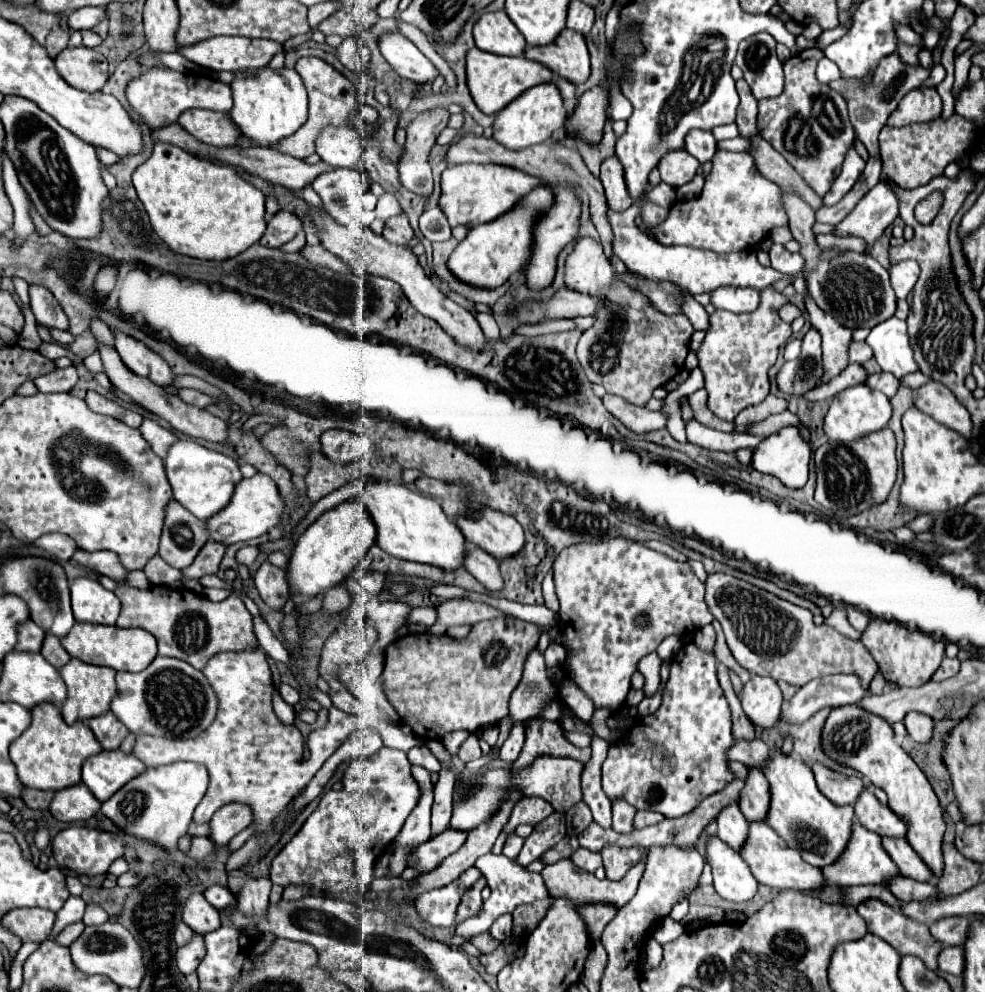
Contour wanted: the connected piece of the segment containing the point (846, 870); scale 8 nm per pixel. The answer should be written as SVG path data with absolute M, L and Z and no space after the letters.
M858 824L854 826L852 840L850 840L846 852L842 854L842 858L838 862L822 868L822 872L830 886L858 886L858 884L884 884L886 886L892 878L896 878L900 874L898 866L892 862L892 858L884 850L882 838Z

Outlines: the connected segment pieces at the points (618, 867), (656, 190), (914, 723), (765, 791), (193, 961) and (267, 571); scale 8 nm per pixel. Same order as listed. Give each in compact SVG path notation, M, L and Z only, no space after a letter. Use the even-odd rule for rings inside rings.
M606 846L602 850L606 878L622 880L626 876L626 872L638 862L638 858L642 858L642 852L638 852L636 848L622 848L620 850L614 846Z
M660 182L658 186L654 186L654 188L648 190L646 200L648 200L648 202L654 202L654 204L658 204L658 206L662 206L662 208L670 208L670 206L676 202L676 190L670 188L668 184Z
M910 712L904 718L904 726L908 730L908 734L918 742L918 744L926 744L932 740L932 730L934 730L934 720L930 720L924 714L918 712Z
M750 768L750 776L746 778L746 788L740 796L740 812L748 822L764 822L770 808L770 784L766 784L766 776Z
M194 934L194 940L190 940L190 944L184 944L178 948L176 952L176 962L180 972L186 976L190 972L194 972L204 956L204 948L202 948L202 936L204 934Z
M264 562L264 564L258 568L254 582L256 582L256 590L258 590L260 598L262 598L272 610L282 612L282 606L284 606L284 604L288 602L288 598L290 598L286 574L284 574L280 568L276 568L276 566Z

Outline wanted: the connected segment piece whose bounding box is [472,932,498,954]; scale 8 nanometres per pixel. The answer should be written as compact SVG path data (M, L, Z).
M484 932L484 934L478 934L478 936L474 936L472 938L472 944L476 944L484 954L490 950L490 952L494 952L496 948L498 948L498 944L496 942L490 942L490 938L488 938L490 934L488 932Z

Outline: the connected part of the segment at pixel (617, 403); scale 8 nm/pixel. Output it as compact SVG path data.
M608 394L606 398L602 398L602 402L614 418L618 418L628 430L636 434L648 434L648 432L666 428L668 416L664 412L652 412L648 408L638 408L614 394Z

